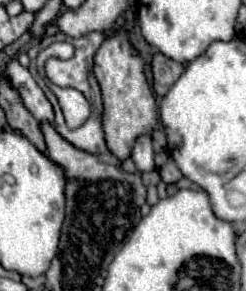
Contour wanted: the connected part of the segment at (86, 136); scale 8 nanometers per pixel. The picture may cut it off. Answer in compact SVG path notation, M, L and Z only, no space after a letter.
M91 115L79 129L57 129L69 143L81 147L89 153L107 151L103 129L101 129L101 115Z

